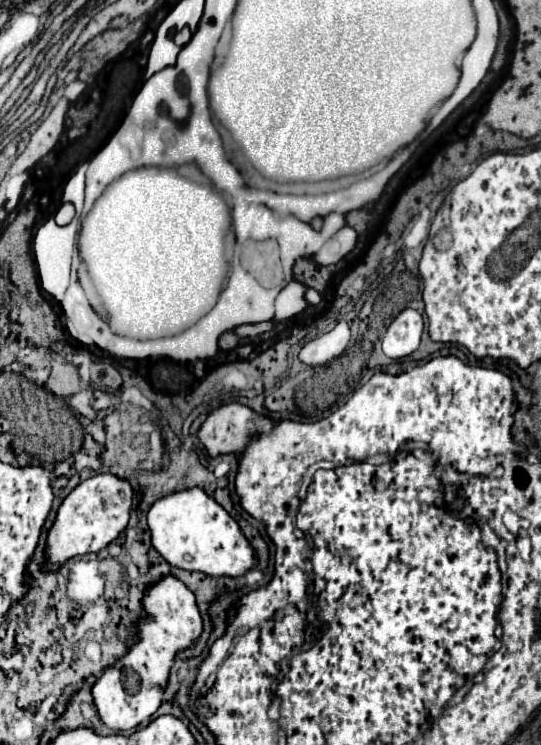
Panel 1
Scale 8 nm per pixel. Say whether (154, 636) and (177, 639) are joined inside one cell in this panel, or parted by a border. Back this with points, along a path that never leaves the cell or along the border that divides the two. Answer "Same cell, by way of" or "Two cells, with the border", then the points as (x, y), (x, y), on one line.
Same cell, by way of (166, 643)

